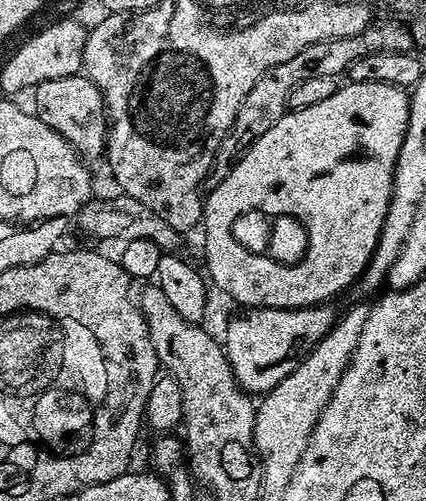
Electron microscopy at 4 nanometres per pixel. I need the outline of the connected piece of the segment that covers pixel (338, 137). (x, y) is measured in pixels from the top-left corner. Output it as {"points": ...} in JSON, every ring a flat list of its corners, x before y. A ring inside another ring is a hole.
{"points":[[350,81,343,84,336,95,324,99,324,103,315,103,313,107,303,109,290,109,280,118,260,139,256,139,250,144,249,149,243,152,242,157,232,167,232,171,219,185,213,186,204,197,204,229,206,225,206,269,209,280,213,284,228,291,242,307,251,309,308,309,311,305,320,305,329,302,330,297,345,291,349,285,353,286,361,277,362,272,368,267,372,255,378,246,380,231,384,227,384,219,388,215,390,197,394,193,394,164,400,155,400,147,404,143,404,135,408,131,408,119,410,118,410,93,405,89,389,85,388,83,364,83,363,81],[253,205,258,205,258,209,275,209,276,213,292,215,308,227,310,237,308,238,308,252,310,257,298,265,298,269,293,267,283,267,282,265,270,265,270,261,262,261,262,257,249,257,242,253,234,241,230,241,230,221,234,221,234,216,242,213,242,209,251,209]]}

